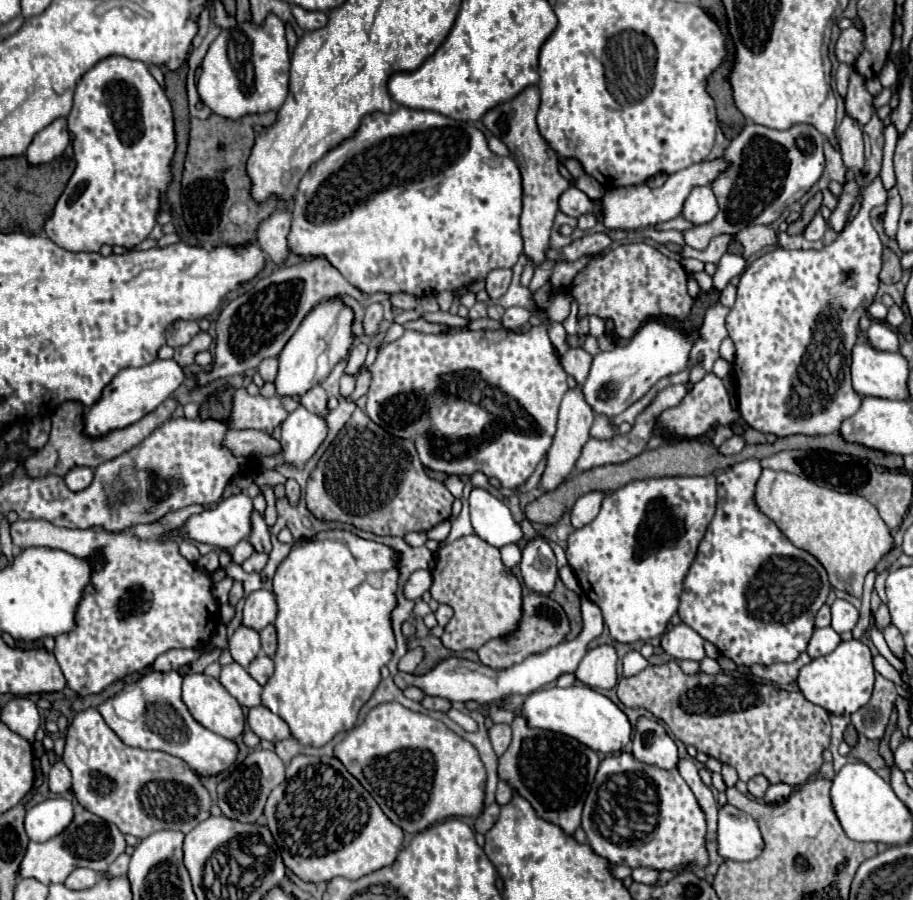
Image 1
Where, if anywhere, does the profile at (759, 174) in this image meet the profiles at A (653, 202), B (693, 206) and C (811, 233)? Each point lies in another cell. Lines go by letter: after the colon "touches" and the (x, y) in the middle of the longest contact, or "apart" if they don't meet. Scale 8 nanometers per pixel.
A: touches (725, 172)
B: touches (718, 208)
C: apart

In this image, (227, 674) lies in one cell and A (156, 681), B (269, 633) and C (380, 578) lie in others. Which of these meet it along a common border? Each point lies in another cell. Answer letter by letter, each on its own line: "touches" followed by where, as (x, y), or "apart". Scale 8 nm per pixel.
A: apart
B: apart
C: touches (260, 694)

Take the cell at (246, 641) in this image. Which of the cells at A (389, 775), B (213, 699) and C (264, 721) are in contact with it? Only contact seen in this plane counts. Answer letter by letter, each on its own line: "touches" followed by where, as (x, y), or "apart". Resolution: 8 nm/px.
A: apart
B: apart
C: apart

